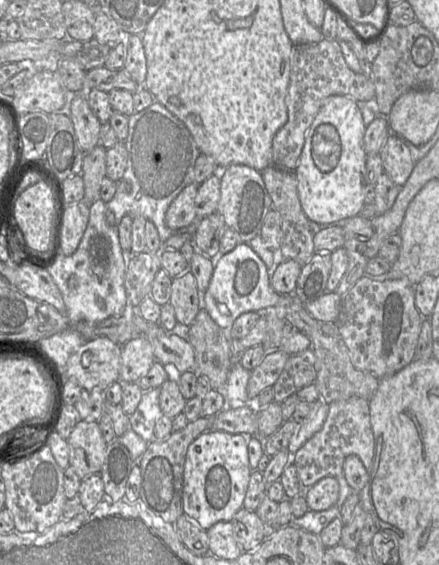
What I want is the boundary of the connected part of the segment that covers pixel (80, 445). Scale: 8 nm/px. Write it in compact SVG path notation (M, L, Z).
M80 420L67 438L69 467L80 479L99 474L105 457L105 442L96 421Z

